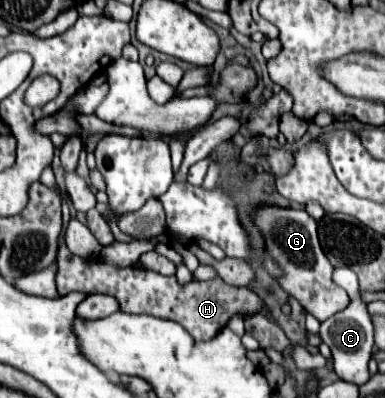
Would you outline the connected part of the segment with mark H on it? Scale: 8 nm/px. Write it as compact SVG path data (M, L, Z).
M64 243L58 249L56 285L58 285L60 295L68 295L70 291L114 295L120 303L120 311L176 321L192 335L194 341L208 341L218 333L218 329L222 329L230 321L230 317L254 315L254 313L260 313L264 307L264 303L260 301L256 293L248 291L246 287L226 285L222 279L190 281L186 287L182 287L178 285L176 277L166 277L154 271L142 271L136 267L118 269L112 265L106 265L100 259L92 261L92 259L74 257Z

